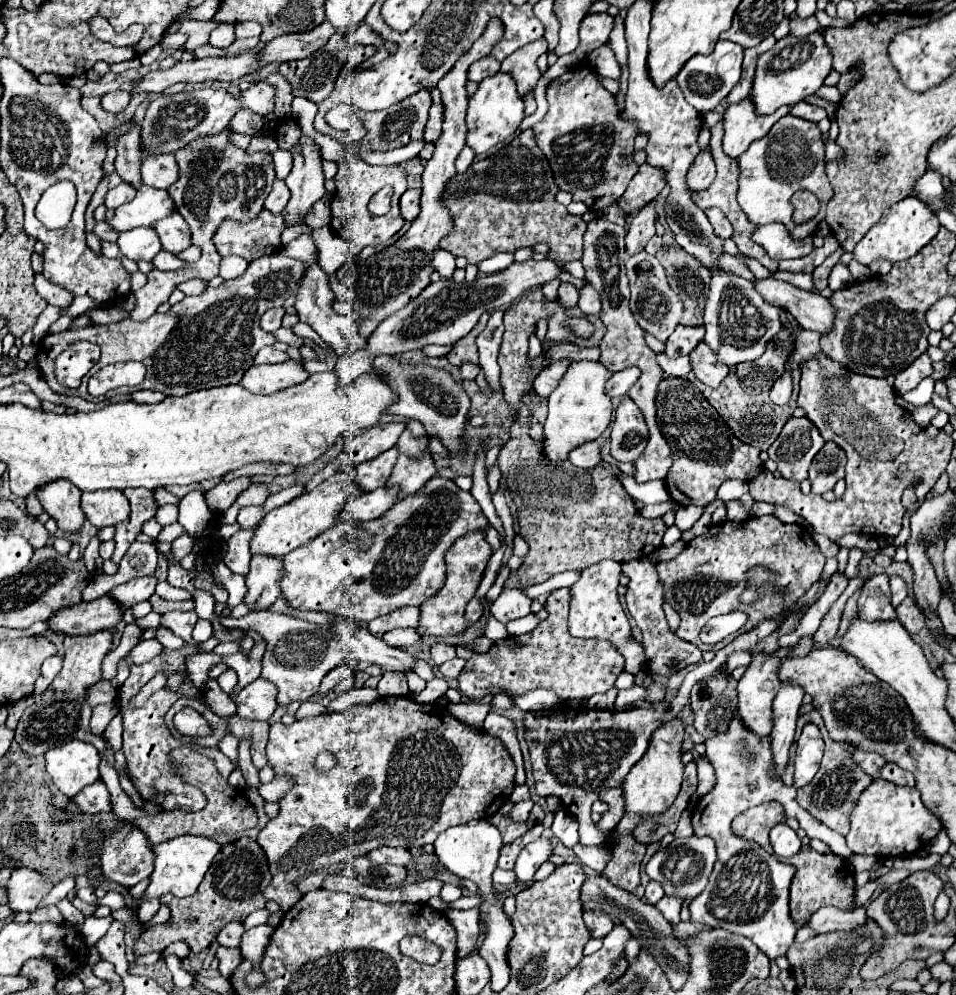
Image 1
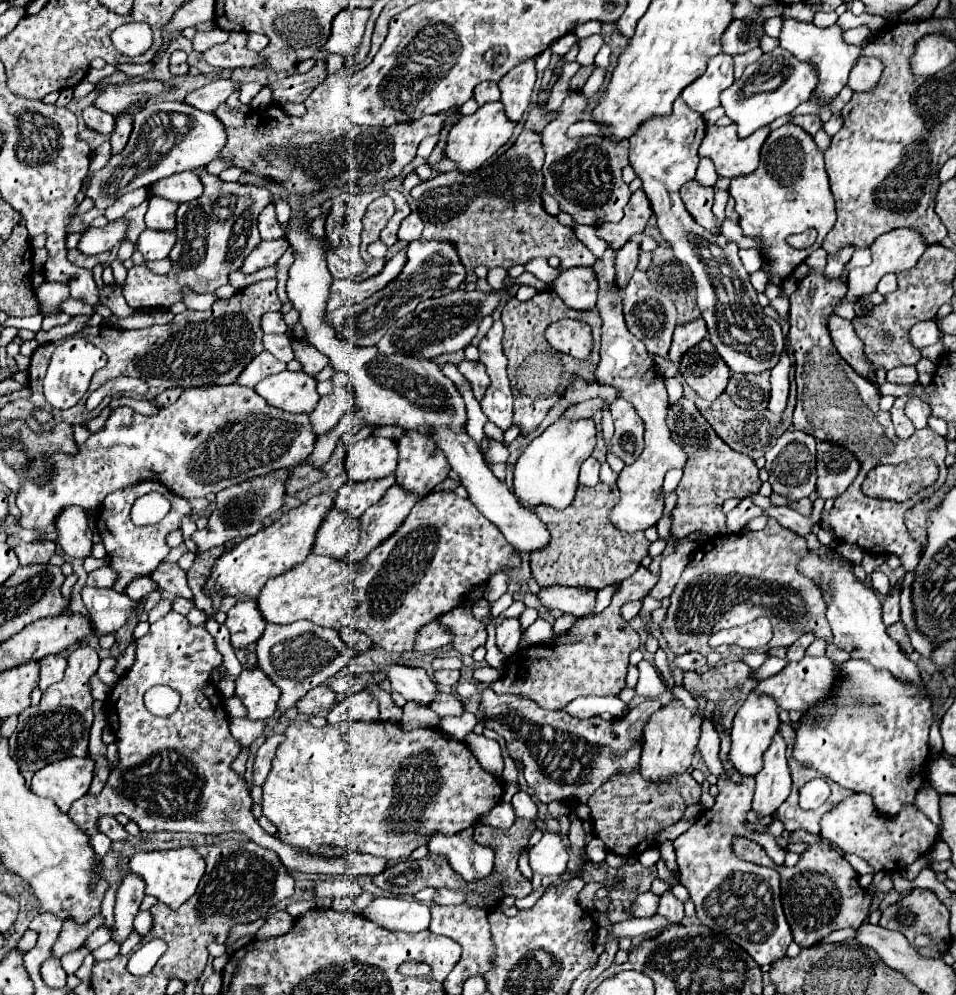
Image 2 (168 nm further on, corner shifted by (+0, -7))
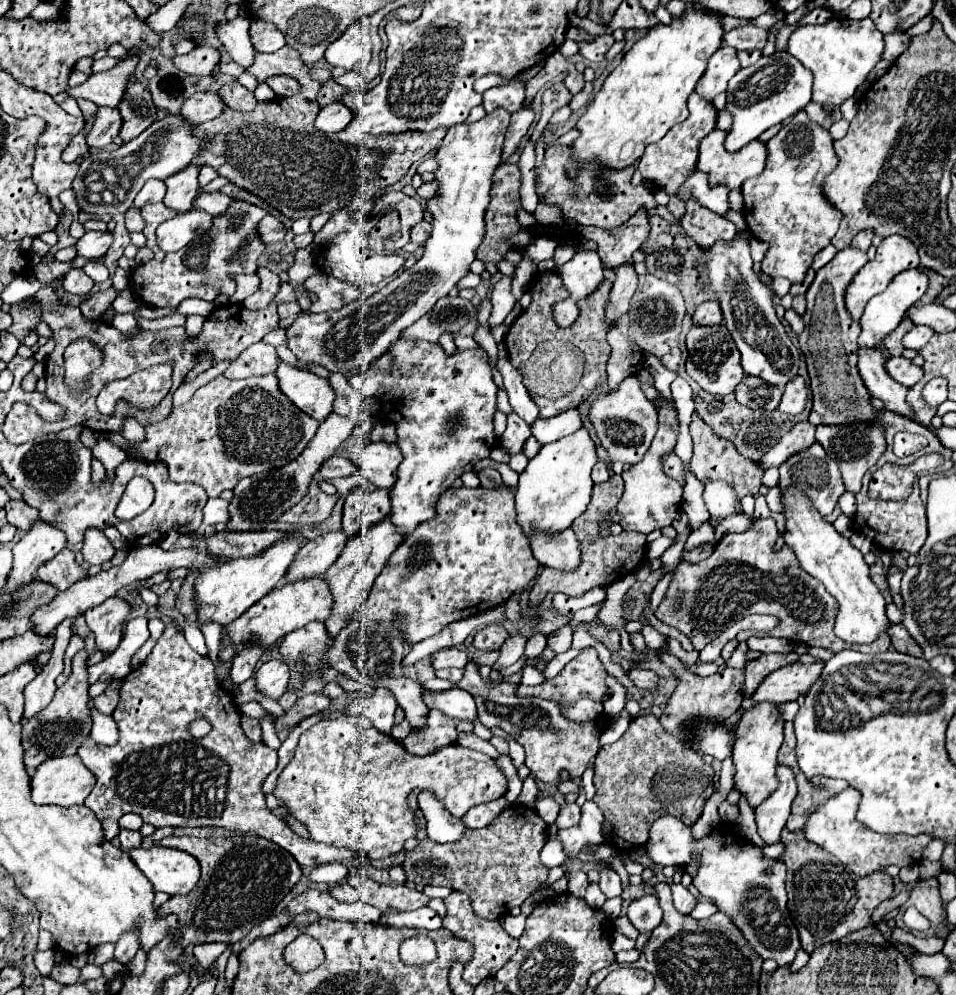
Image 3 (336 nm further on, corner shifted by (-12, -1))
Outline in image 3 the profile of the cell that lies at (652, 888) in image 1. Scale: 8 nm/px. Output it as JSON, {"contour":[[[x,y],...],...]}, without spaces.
{"contour":[[[646,894],[628,906],[628,918],[638,932],[652,932],[662,920],[660,902],[656,902],[654,894]]]}

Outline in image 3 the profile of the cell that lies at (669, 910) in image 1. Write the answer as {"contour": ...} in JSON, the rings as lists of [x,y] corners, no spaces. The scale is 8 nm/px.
{"contour":[[[672,884],[672,896],[674,896],[674,906],[682,914],[690,914],[696,906],[696,898],[684,888],[682,884]]]}

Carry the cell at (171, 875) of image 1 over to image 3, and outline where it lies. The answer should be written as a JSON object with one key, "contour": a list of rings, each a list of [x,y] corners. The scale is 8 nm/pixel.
{"contour":[[[152,846],[148,850],[136,848],[130,852],[130,858],[138,870],[152,882],[154,892],[188,894],[200,880],[200,862],[192,854],[166,846]]]}

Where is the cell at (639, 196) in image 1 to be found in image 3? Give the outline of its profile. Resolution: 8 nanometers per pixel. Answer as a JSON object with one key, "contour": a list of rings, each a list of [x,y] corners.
{"contour":[[[640,208],[624,226],[616,230],[600,230],[596,226],[578,226],[578,232],[586,240],[598,244],[598,256],[606,268],[616,268],[632,258],[632,254],[644,244],[650,234],[650,216],[646,208]]]}

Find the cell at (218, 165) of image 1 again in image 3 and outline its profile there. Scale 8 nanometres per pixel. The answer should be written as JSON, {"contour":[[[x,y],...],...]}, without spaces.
{"contour":[[[232,198],[228,210],[212,218],[212,230],[204,232],[198,242],[174,254],[166,254],[164,260],[150,260],[136,266],[132,272],[134,292],[144,304],[158,308],[176,308],[186,298],[212,302],[218,294],[232,296],[236,290],[236,276],[256,272],[256,262],[266,250],[260,234],[256,234],[256,226],[264,216],[264,208]]]}

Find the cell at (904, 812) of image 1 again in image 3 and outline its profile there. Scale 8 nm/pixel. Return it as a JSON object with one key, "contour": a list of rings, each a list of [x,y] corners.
{"contour":[[[850,786],[842,790],[840,794],[832,796],[826,804],[822,804],[810,814],[804,826],[806,840],[832,852],[844,866],[848,866],[854,874],[860,874],[860,876],[882,870],[882,866],[890,866],[890,864],[896,864],[900,868],[912,866],[922,858],[922,850],[932,840],[928,838],[928,834],[918,834],[918,836],[892,834],[888,836],[888,834],[872,832],[856,820],[856,806],[860,806],[860,792]]]}

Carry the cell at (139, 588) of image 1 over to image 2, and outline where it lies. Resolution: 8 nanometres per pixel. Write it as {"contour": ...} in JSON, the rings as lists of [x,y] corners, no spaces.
{"contour":[[[90,586],[82,588],[82,600],[96,636],[106,636],[122,628],[132,614],[132,606],[138,604],[122,592]]]}

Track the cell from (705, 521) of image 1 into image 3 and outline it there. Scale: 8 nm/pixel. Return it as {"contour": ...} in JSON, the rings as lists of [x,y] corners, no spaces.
{"contour":[[[664,644],[660,648],[660,660],[674,670],[676,678],[678,678],[678,688],[674,690],[672,698],[668,700],[662,716],[660,716],[660,724],[666,732],[670,732],[672,736],[676,736],[680,742],[684,742],[684,730],[680,730],[680,722],[684,722],[684,718],[730,718],[738,706],[742,704],[742,682],[744,682],[744,670],[736,670],[736,668],[724,668],[722,672],[716,672],[708,678],[700,678],[690,674],[684,664],[672,656],[668,652],[668,644]]]}

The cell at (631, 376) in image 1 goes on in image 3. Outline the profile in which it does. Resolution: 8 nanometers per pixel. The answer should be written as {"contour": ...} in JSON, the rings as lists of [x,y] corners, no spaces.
{"contour":[[[568,408],[568,410],[560,412],[558,416],[552,416],[546,420],[538,418],[532,424],[532,436],[540,444],[548,444],[548,442],[556,442],[562,436],[576,432],[580,426],[582,426],[582,416],[580,416],[578,408]]]}

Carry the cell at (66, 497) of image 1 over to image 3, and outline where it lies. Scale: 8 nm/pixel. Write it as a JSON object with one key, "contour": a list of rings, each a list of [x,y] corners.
{"contour":[[[86,530],[84,542],[82,542],[82,556],[88,564],[102,564],[114,556],[112,542],[104,536],[102,530]]]}

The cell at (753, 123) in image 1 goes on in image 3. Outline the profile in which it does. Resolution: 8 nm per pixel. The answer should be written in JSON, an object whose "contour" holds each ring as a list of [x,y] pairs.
{"contour":[[[712,130],[700,142],[700,160],[698,170],[710,174],[710,184],[726,184],[730,190],[742,186],[746,178],[754,178],[762,174],[766,166],[766,144],[760,140],[750,142],[748,146],[736,150],[736,154],[724,150],[724,138],[728,136],[726,130]]]}

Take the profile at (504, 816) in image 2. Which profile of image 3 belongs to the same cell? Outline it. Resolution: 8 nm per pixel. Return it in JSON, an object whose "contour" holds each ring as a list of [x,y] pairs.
{"contour":[[[502,796],[502,798],[498,798],[498,800],[492,800],[492,802],[474,806],[472,810],[468,810],[468,814],[466,814],[462,820],[464,820],[464,824],[466,824],[468,828],[484,828],[484,826],[488,826],[492,820],[496,820],[506,808],[508,808],[508,800]]]}

